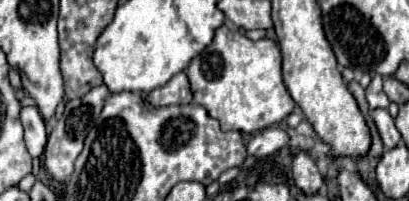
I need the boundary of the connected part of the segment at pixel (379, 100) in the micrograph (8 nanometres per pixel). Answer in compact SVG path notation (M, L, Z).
M373 74L371 84L367 86L367 102L369 102L369 108L387 108L389 106L389 98L383 92L383 78L379 74Z

